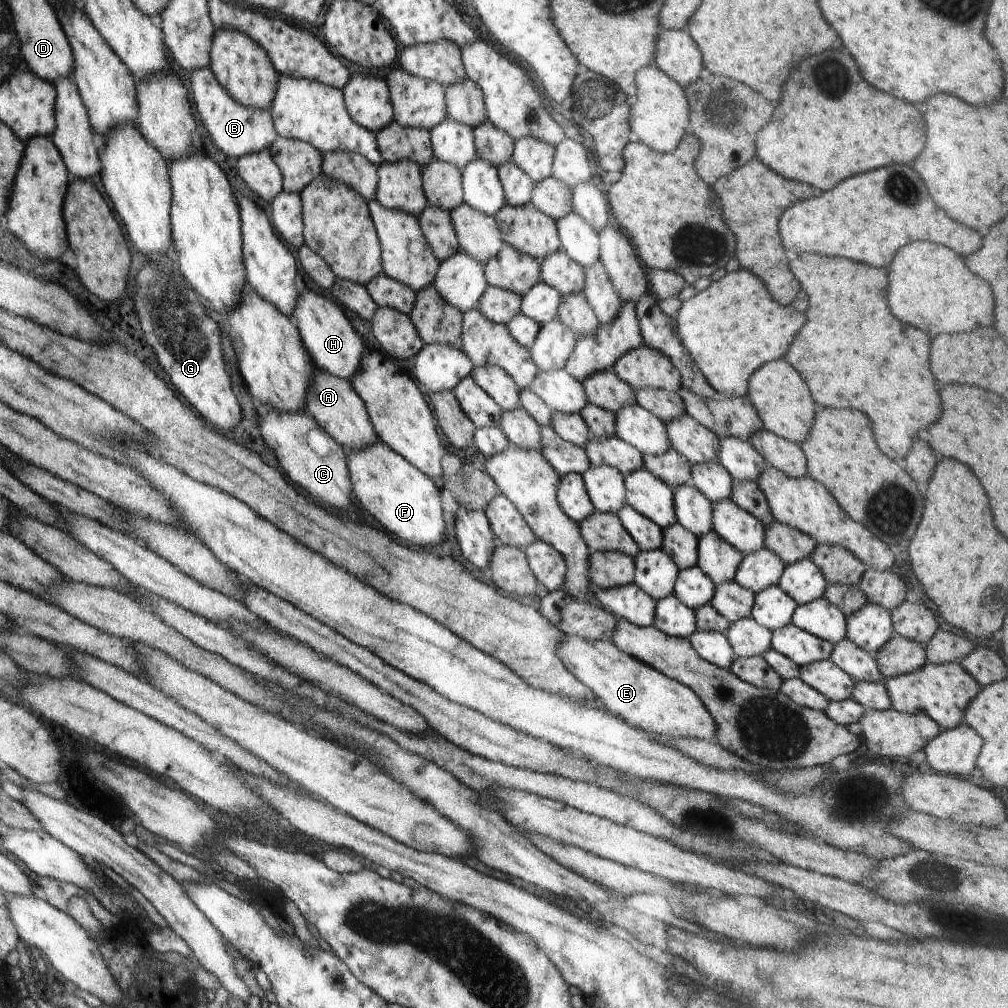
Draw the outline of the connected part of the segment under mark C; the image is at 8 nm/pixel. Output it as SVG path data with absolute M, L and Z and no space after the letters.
M272 405L262 406L258 416L258 428L260 434L264 438L264 442L278 454L278 462L282 464L284 472L288 474L288 478L298 484L300 488L304 488L308 494L312 494L316 500L328 502L330 506L336 508L344 508L348 504L348 500L353 500L353 492L351 491L351 480L347 465L346 449L338 444L325 430L322 428L312 415L308 414L306 410L297 411L282 411L274 408Z

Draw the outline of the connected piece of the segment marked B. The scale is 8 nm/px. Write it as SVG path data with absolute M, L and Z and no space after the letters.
M210 67L197 68L192 71L190 78L192 98L198 108L200 118L210 132L214 144L232 158L259 150L269 149L275 142L277 132L273 125L273 118L269 109L247 107L232 98L221 84L218 84Z

